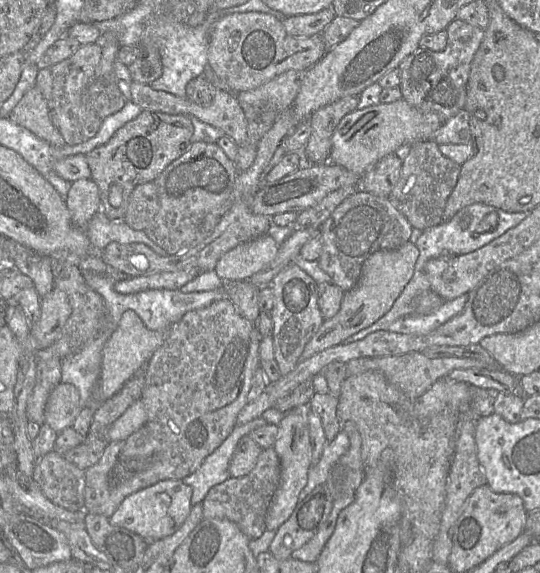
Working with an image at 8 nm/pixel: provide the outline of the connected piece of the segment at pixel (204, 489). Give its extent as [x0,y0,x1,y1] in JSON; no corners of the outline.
[182,416,267,505]

